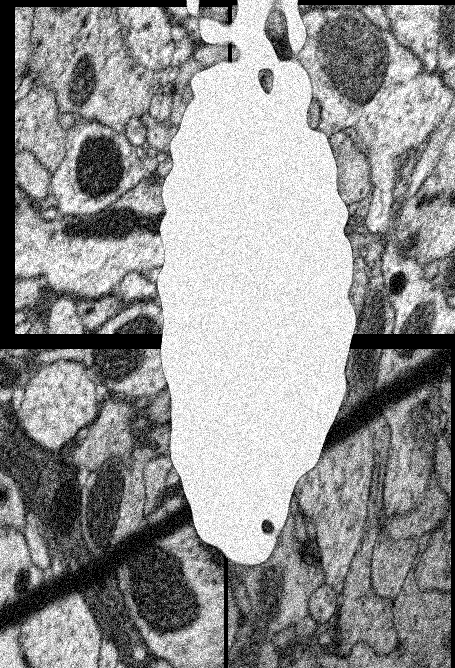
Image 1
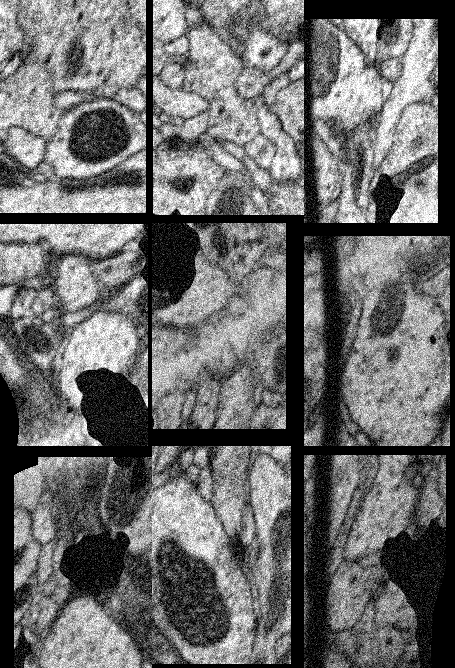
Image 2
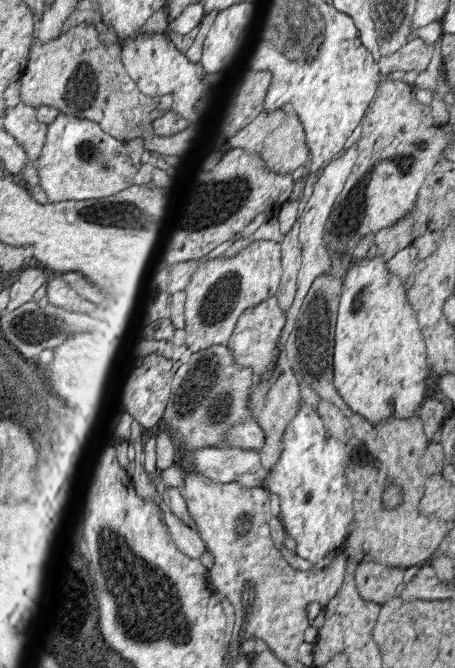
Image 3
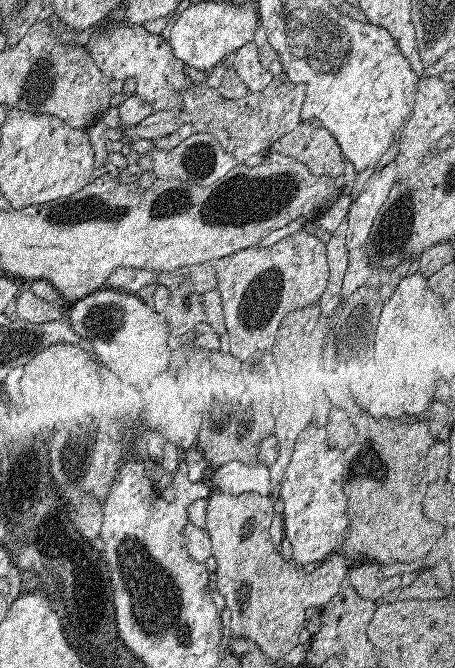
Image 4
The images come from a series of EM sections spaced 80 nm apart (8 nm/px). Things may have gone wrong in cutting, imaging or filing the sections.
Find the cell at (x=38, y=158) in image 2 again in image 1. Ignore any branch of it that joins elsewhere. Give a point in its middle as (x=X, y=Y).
(x=32, y=178)

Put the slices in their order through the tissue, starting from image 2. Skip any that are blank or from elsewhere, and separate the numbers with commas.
2, 1, 3, 4

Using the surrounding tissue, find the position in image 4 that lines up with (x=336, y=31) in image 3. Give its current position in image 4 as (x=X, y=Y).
(x=373, y=43)

